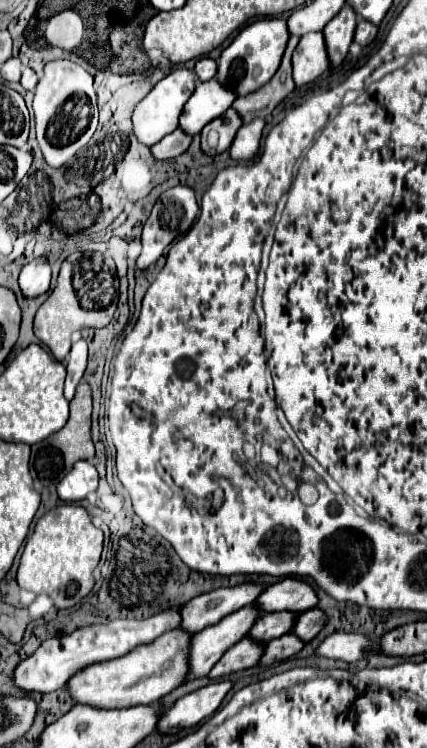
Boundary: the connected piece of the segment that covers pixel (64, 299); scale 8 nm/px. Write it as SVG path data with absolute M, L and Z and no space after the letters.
M64 260L62 262L62 270L60 270L58 280L56 280L56 288L50 292L48 300L36 312L34 334L38 336L40 342L44 342L50 348L50 352L54 354L56 360L64 360L66 354L70 352L72 332L76 332L80 328L86 328L86 326L104 328L112 320L114 312L116 312L116 306L114 304L110 304L108 308L100 308L100 310L84 310L80 306L80 300L76 298L76 290L72 286L72 264L68 260Z

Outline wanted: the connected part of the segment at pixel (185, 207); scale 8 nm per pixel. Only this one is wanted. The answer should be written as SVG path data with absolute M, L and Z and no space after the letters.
M174 186L168 192L164 192L158 198L158 202L154 204L150 218L144 224L144 230L142 230L142 254L138 256L136 266L142 268L142 270L152 266L162 256L166 246L170 246L174 240L178 240L180 236L184 236L188 232L188 228L192 226L196 214L198 214L198 204L196 204L196 196L194 196L192 188Z

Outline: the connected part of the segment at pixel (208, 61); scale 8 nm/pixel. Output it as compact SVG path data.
M202 58L202 60L196 62L194 72L200 80L210 80L210 78L216 76L216 62L212 58Z

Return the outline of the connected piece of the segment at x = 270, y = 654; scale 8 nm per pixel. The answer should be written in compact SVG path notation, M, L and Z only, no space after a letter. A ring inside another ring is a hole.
M284 634L280 636L278 640L270 640L268 646L266 646L266 652L262 656L262 662L260 664L274 664L278 660L286 660L294 654L298 654L300 650L304 648L304 642L298 638L298 636L292 636L292 634Z

